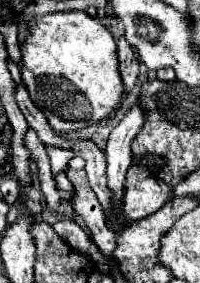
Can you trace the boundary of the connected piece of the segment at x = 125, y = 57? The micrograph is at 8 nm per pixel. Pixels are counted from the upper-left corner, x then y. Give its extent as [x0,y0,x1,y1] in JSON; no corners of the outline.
[117,39,139,95]

